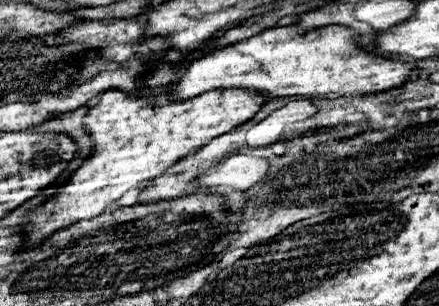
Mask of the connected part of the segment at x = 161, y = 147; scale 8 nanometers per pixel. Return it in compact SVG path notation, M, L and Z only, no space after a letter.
M172 62L152 66L152 74L148 74L152 98L140 98L140 94L124 94L120 90L100 94L98 104L84 116L96 150L70 180L60 186L60 192L52 200L28 216L26 246L40 244L44 238L72 222L94 218L136 184L160 176L178 160L186 158L190 150L198 150L216 136L252 120L266 104L266 96L256 94L256 90L210 90L208 94L200 94L200 98L188 98L188 102L172 102L172 98L164 94L168 82L176 82Z

